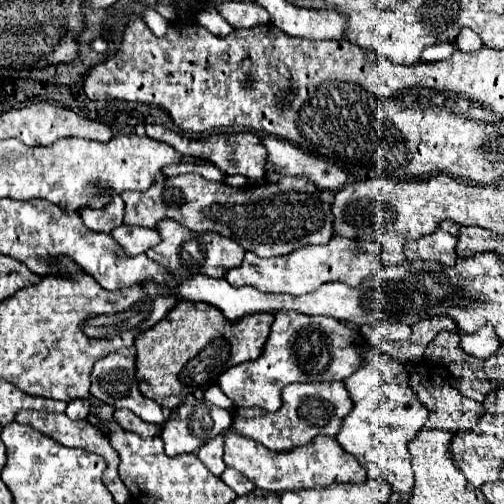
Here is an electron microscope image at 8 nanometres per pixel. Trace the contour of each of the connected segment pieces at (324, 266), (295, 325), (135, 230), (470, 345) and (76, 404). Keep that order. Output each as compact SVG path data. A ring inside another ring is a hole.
M332 237L332 241L328 245L306 245L290 255L284 257L268 257L268 259L260 259L254 253L246 253L242 267L230 269L226 273L226 281L232 287L256 287L264 293L292 293L292 295L304 295L310 293L314 289L318 289L322 283L330 283L330 281L342 281L346 285L358 287L368 275L370 269L376 267L374 257L366 251L360 251L360 247L356 247L354 239L342 239L342 237ZM356 261L366 261L368 263L360 263L360 267L354 267Z
M276 311L262 355L254 361L228 369L218 383L236 407L278 411L282 405L280 393L286 385L308 381L342 381L360 367L362 353L370 347L372 345L366 337L336 319L310 317L296 311Z
M120 225L118 229L112 231L112 237L120 243L120 247L128 255L144 253L152 249L154 245L160 243L160 235L156 229L144 229L144 227L130 227L130 225Z
M484 325L476 333L460 331L460 347L472 357L488 359L492 357L492 353L496 353L496 349L500 349L500 345L502 343L496 337L496 331L492 329L492 325Z
M88 399L70 401L64 413L66 413L70 419L86 419L88 413L90 413L90 401L88 401Z

